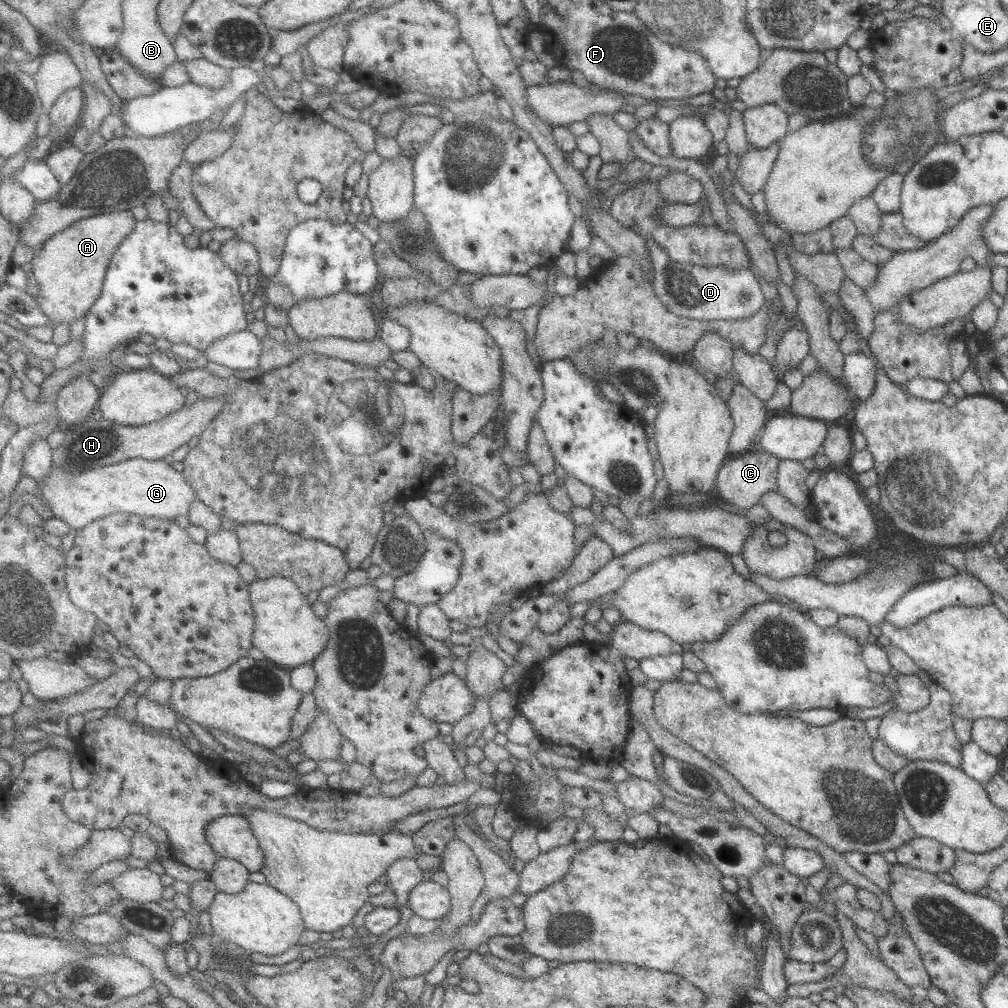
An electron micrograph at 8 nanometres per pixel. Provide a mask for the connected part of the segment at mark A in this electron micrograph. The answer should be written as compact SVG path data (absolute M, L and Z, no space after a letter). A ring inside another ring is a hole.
M132 209L91 216L58 232L37 252L32 262L32 271L40 287L36 298L52 324L57 326L87 317L104 291L106 274L115 252L132 234L137 223Z

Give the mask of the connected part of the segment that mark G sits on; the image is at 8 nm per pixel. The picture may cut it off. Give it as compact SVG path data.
M141 457L80 473L54 466L52 473L37 487L54 516L70 525L75 533L94 520L119 511L173 520L180 514L187 515L189 507L199 499L183 470L175 470L163 459L147 460Z

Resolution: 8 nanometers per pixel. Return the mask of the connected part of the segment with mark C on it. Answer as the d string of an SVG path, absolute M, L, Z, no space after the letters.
M759 449L745 453L731 454L721 464L714 482L714 497L727 500L737 508L746 509L759 503L759 498L766 492L776 490L776 468L780 459Z

